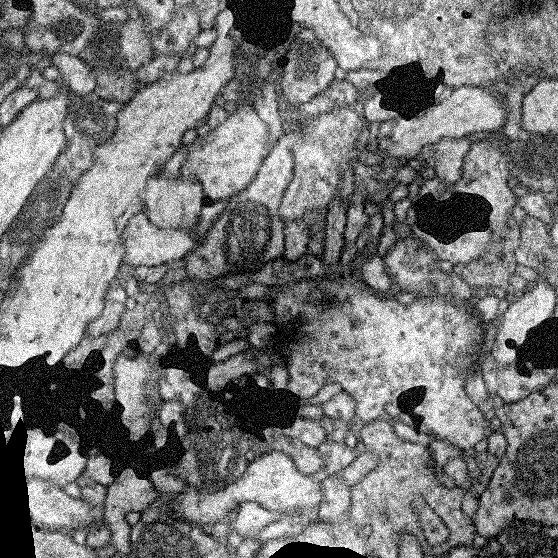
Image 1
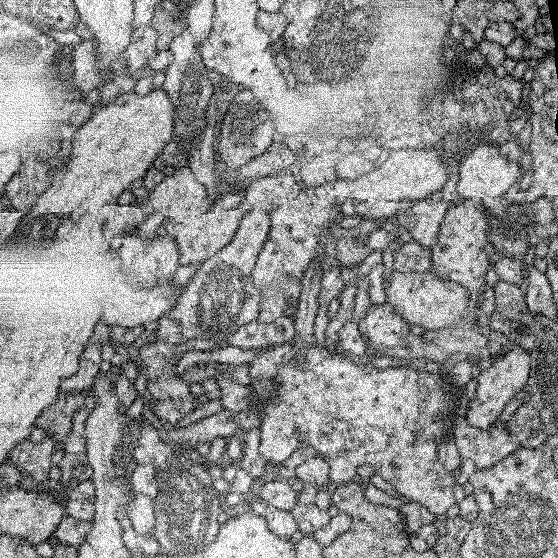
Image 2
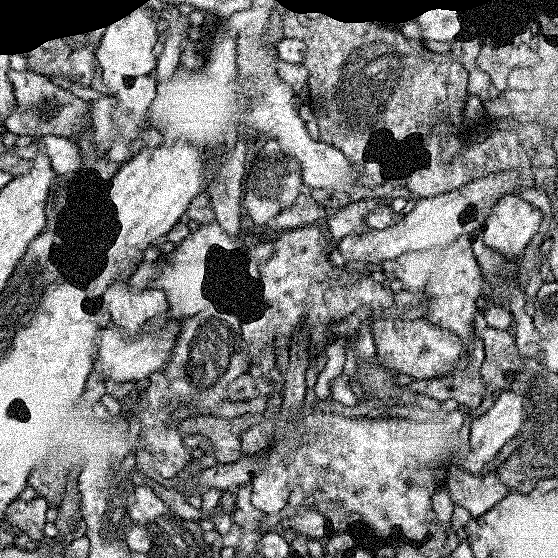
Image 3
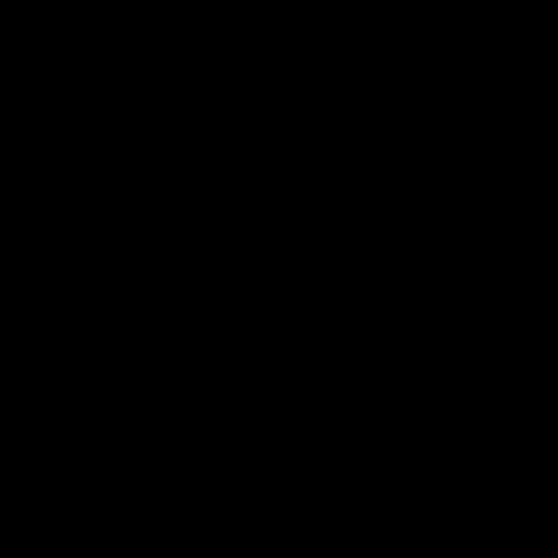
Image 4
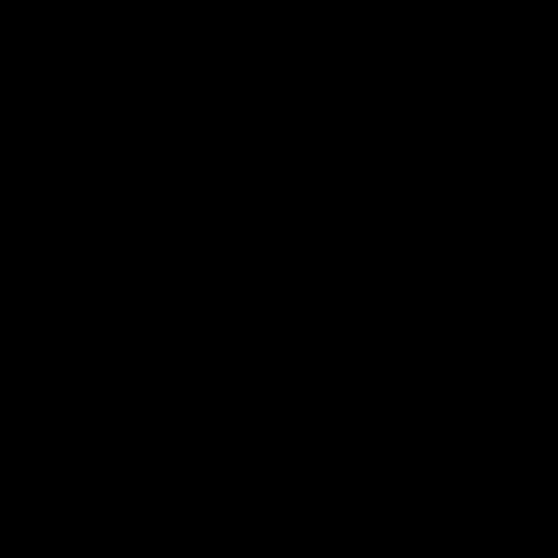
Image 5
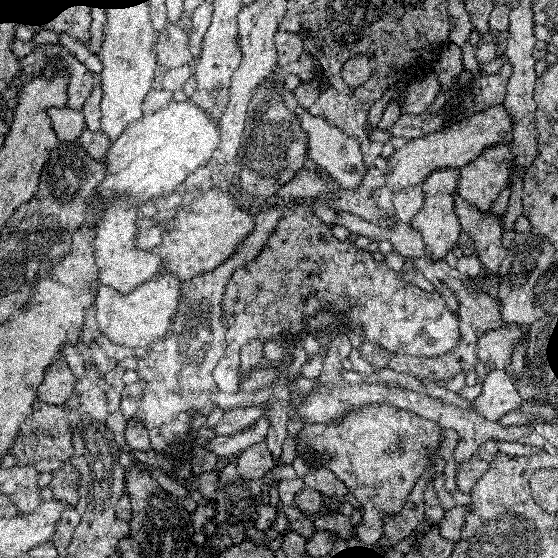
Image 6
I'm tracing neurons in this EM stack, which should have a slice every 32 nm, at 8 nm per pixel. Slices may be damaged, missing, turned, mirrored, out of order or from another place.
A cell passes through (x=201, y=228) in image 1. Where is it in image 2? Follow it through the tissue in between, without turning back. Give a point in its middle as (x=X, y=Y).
(x=183, y=276)

